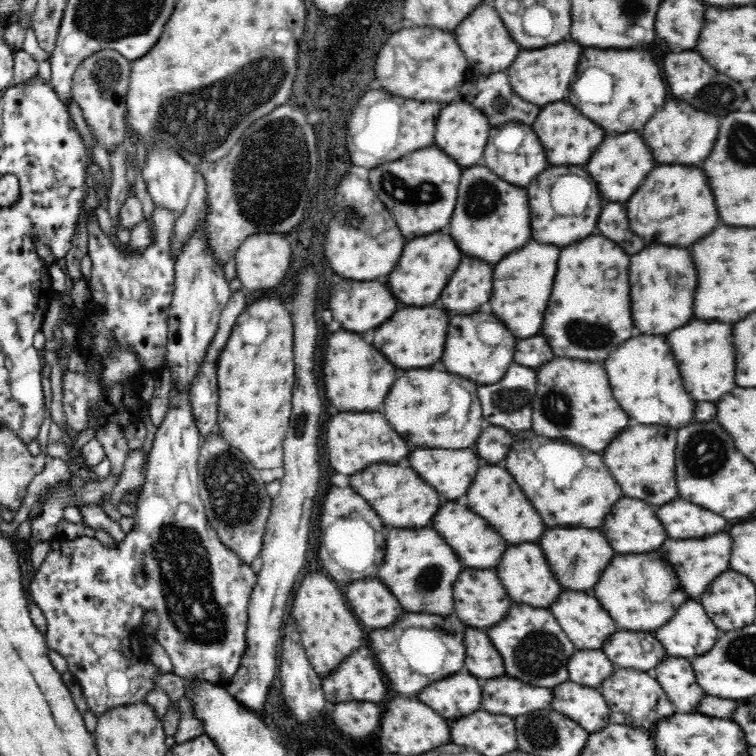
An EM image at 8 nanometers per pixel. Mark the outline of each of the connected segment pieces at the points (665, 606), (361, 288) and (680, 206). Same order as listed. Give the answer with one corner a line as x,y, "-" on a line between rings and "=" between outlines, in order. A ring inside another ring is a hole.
657,552
646,554
624,554
624,556
616,556
608,570
604,570
604,576
600,578
600,584
594,588
596,598
600,598
600,604
612,614
612,618
616,620
616,624
624,630
638,630
638,632
652,632
662,628
664,624
668,624
668,620
678,612
678,608
688,602
688,594
682,590
672,592
672,598
666,602
648,602
644,598
644,578
642,572
638,572
642,560
646,558
658,558
-
676,594
676,596
674,596
=
342,280
340,284
334,284
330,288
330,302
328,302
330,310
334,312
334,316
342,322
344,328
348,330
370,330
376,328
380,324
384,324
386,320
390,320
390,316
398,310
398,298
390,292
390,288
378,280
364,280
364,282
354,282
354,280
=
660,164
642,186
628,200
630,226
636,234
646,238
646,244
668,244
679,247
694,244
720,226
714,192
708,184
708,176
698,166
684,164
-
658,232
658,238
656,238

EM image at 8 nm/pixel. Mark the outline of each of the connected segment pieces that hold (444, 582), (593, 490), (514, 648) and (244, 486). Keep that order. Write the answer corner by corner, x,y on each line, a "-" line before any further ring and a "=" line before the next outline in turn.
394,528
388,534
386,560
378,570
378,578
392,588
392,592
400,598
400,604
408,612
428,612
428,614
450,614
454,610
454,582
462,572
462,562
454,554
454,550
446,544
446,540
430,528
406,530
=
532,429
516,435
516,440
512,444
512,452
508,452
508,470
512,470
512,476
516,482
522,486
524,494
532,498
532,504
536,510
540,510
544,522
548,526
584,526
584,528
598,528
604,524
604,518
610,514
612,506
624,496
616,480
612,478
608,466
604,464
600,454
594,454
590,450
580,450
582,456
582,470
578,470
572,480
570,488
556,488
556,484
546,478
542,464
538,464
536,452
530,448
534,446
534,431
=
514,604
508,610
504,622
488,628
488,636
504,656
508,676
520,678
530,686
548,686
548,688
568,682
566,666
574,654
574,644
562,632
550,610
542,610
526,604
=
219,431
207,434
199,450
199,493
208,521
222,542
252,563
261,554
273,498
266,492
260,471

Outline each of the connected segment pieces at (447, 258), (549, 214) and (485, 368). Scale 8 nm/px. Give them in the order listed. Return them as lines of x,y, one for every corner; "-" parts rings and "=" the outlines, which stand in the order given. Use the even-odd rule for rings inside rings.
446,232
424,234
424,236
414,238
414,240
410,240
406,244
406,250
404,250
404,254
400,258
400,264
388,276
388,284
392,286
392,290
396,292
396,296
404,304
428,306
428,304
432,304
432,302
436,302
440,298
442,290
446,288
452,274
460,266
462,256
464,256
462,250
458,248
456,240
450,234
446,234
=
552,166
552,168
544,170
536,180
532,180
532,184
528,186
530,206
532,206
532,230
534,230
534,238
540,240
540,242
552,242
556,246
566,246
566,244
572,244
572,242
578,242
578,240
590,236
596,230
596,224
598,224
598,218
600,218
600,212
602,212
602,206
604,206
604,198
602,198
600,188
594,180
592,180
592,184
594,184
596,190
592,193
590,204
588,204
588,208
586,208
586,212
582,213
582,216
560,216
550,206
550,188
552,188
552,184
556,182
558,176
570,174
570,172
590,178
588,170
584,166
=
474,312
474,314
464,314
464,316
456,316
450,322
450,330
448,330
448,342
446,342
446,352
444,352
444,366
450,372
458,372
462,376
472,378
476,384
495,383
499,378
504,376
506,369
513,361
516,344
519,338
516,338
510,330
504,332
504,340
498,346
484,346
478,338
476,338
476,322
480,320
482,312

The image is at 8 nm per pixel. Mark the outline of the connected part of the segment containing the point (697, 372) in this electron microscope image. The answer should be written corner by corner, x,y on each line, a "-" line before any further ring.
694,318
686,326
668,334
676,360
682,364
680,370
684,374
688,392
696,400
716,402
736,388
736,348
732,342
732,332
734,326
730,322

